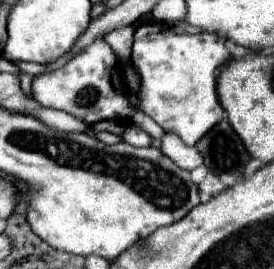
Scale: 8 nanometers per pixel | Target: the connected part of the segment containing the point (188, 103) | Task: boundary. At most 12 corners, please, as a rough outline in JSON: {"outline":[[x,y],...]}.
{"outline":[[135,31],[139,109],[193,147],[223,119],[217,33]]}

